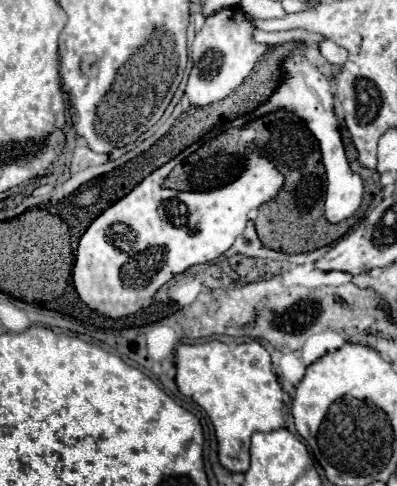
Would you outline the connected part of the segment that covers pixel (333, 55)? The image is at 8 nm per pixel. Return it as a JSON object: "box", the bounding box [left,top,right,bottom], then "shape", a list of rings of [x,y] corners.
{"box":[320,39,348,67],"shape":[[[330,39],[320,43],[320,53],[322,53],[324,59],[328,59],[336,67],[342,67],[346,63],[346,59],[348,59],[348,51],[344,51],[344,47],[332,43]]]}

